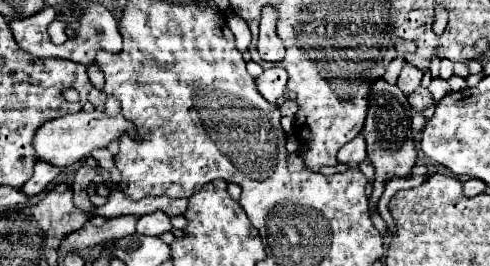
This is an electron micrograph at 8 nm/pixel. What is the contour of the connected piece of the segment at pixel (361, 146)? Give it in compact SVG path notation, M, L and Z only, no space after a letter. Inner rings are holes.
M359 134L359 136L353 138L351 142L347 142L347 144L339 150L337 158L339 158L339 162L355 162L355 164L363 162L363 160L367 158L367 152L365 152L365 138Z

